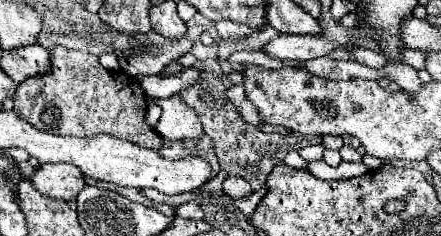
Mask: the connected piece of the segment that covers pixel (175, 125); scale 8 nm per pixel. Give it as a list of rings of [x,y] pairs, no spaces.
[[[171,96],[157,102],[163,108],[161,120],[157,124],[157,132],[167,140],[185,140],[199,138],[203,134],[197,112],[181,100],[181,96]]]

